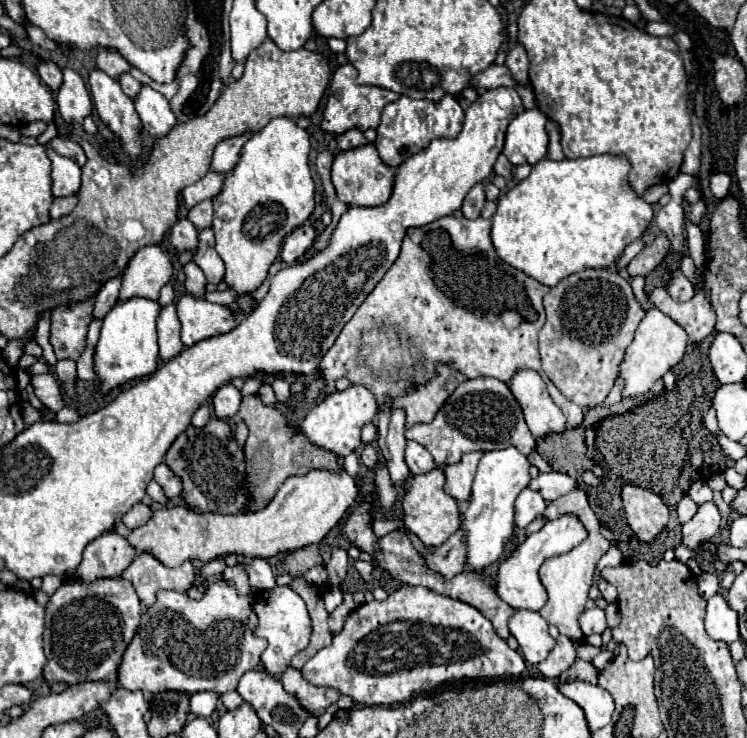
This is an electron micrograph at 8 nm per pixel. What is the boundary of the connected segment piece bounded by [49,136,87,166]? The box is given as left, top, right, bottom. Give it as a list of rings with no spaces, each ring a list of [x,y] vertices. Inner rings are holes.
[[[53,138],[51,142],[49,142],[49,146],[55,150],[55,152],[59,152],[61,156],[67,156],[67,158],[71,158],[71,160],[75,160],[79,166],[83,166],[85,162],[87,162],[87,158],[85,158],[85,152],[83,152],[83,148],[77,144],[77,142],[71,142],[71,140],[63,140],[63,138]]]

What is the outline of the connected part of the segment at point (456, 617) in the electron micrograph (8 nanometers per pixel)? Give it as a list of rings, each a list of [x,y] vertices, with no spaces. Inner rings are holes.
[[[401,586],[399,590],[393,590],[391,594],[389,594],[389,598],[387,600],[383,600],[383,602],[377,602],[377,600],[373,600],[373,602],[365,602],[365,604],[361,604],[361,606],[357,606],[349,616],[347,616],[347,620],[345,620],[345,624],[343,624],[343,628],[337,632],[337,634],[333,634],[333,642],[331,642],[331,646],[325,646],[323,650],[319,650],[305,666],[303,666],[303,676],[309,680],[309,682],[313,682],[313,684],[317,684],[317,686],[333,686],[333,688],[337,688],[341,694],[347,694],[347,696],[351,696],[355,702],[359,702],[359,704],[365,704],[365,706],[389,706],[389,704],[399,704],[399,702],[407,702],[407,700],[411,700],[413,696],[421,696],[421,694],[425,694],[425,692],[431,692],[431,690],[435,690],[435,688],[439,688],[439,686],[443,686],[443,684],[449,684],[449,682],[459,682],[459,680],[473,680],[473,678],[501,678],[501,680],[505,680],[505,678],[521,678],[521,674],[525,672],[525,660],[523,660],[523,656],[517,652],[517,650],[511,650],[509,648],[509,644],[495,632],[495,628],[493,628],[493,624],[477,610],[477,608],[473,608],[471,604],[465,604],[465,602],[461,602],[461,600],[455,600],[455,598],[449,598],[449,596],[443,596],[443,594],[437,594],[437,592],[433,592],[433,590],[429,590],[429,588],[423,588],[423,586]]]

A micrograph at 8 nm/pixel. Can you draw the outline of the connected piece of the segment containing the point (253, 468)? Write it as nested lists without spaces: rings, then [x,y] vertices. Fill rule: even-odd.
[[[251,394],[243,398],[239,412],[235,414],[235,422],[245,422],[249,426],[249,438],[245,442],[245,460],[247,460],[247,482],[249,482],[249,506],[247,510],[259,510],[271,502],[283,480],[287,476],[309,472],[311,468],[337,468],[337,456],[329,450],[313,446],[309,438],[295,426],[289,424],[287,416],[267,406],[259,394]]]

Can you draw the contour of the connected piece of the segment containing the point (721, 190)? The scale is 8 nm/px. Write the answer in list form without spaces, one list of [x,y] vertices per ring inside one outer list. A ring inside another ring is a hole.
[[[717,172],[710,176],[709,187],[717,202],[729,194],[730,182],[731,176],[723,172]]]

